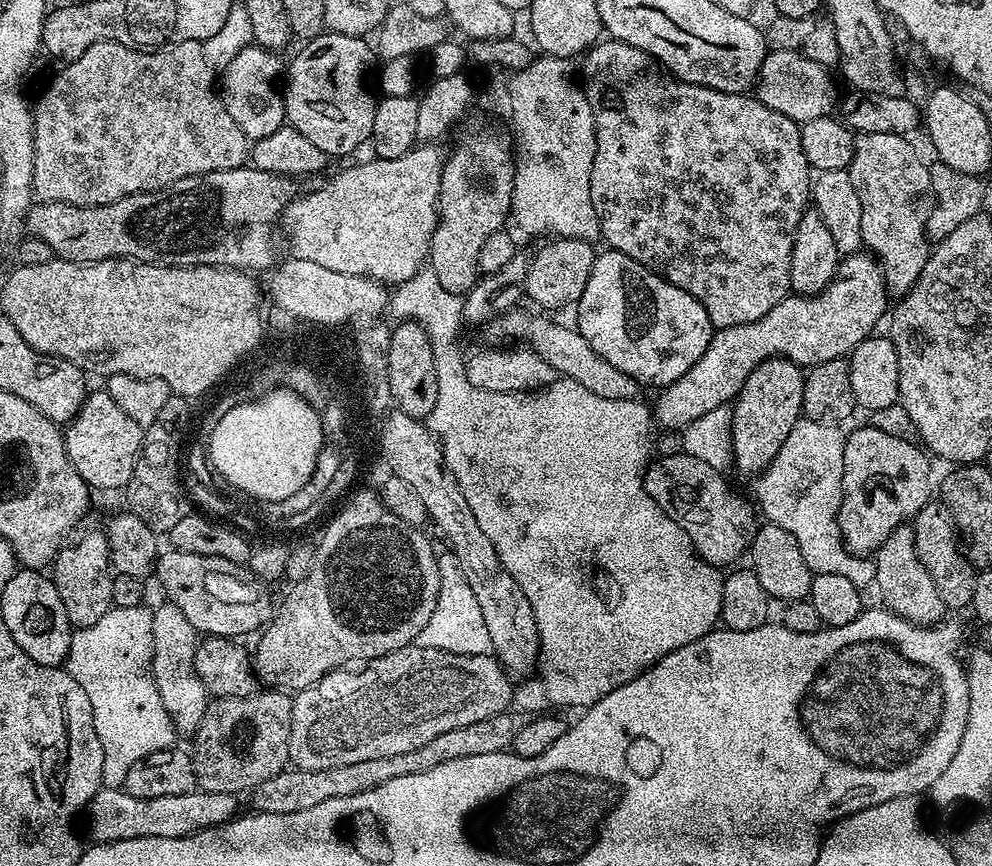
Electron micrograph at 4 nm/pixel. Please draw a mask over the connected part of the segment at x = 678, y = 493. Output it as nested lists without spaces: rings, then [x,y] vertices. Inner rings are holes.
[[[685,451],[672,457],[653,459],[644,472],[646,493],[686,530],[698,555],[707,564],[717,566],[735,565],[735,560],[751,549],[758,527],[757,509],[751,503],[748,505],[724,481],[724,475],[723,471],[706,466],[706,462],[689,456]]]

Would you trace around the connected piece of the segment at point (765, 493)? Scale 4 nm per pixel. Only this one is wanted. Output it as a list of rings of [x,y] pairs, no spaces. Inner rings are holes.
[[[800,419],[772,464],[755,477],[755,503],[767,523],[782,526],[798,542],[802,558],[814,574],[842,574],[842,578],[850,578],[854,586],[864,590],[876,579],[876,565],[867,555],[849,552],[840,532],[846,439],[840,430],[834,424]]]

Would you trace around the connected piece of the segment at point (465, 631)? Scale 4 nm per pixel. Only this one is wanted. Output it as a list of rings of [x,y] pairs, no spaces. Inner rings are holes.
[[[444,550],[438,556],[438,574],[440,589],[438,602],[434,606],[434,614],[430,614],[430,622],[422,626],[418,637],[421,648],[437,648],[450,654],[466,654],[467,656],[486,656],[492,652],[490,634],[486,631],[486,621],[482,619],[482,609],[474,599],[474,590],[466,582],[462,570],[458,566],[458,558],[450,550]]]

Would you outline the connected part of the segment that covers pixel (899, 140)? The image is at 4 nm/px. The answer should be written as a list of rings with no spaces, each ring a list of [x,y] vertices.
[[[866,134],[856,136],[854,158],[848,167],[850,182],[858,190],[858,202],[862,202],[863,247],[880,261],[884,270],[884,281],[893,297],[905,296],[918,282],[928,261],[930,241],[928,239],[928,211],[932,208],[932,183],[928,173],[929,165],[920,161],[912,149],[911,139],[898,134]]]

